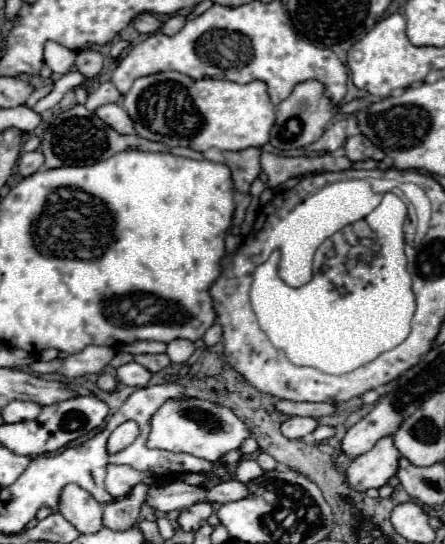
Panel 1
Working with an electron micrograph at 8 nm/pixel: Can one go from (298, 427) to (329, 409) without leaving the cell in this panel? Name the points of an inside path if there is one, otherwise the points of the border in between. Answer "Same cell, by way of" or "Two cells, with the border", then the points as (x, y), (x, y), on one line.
Two cells, with the border (289, 417), (310, 417), (319, 421)

